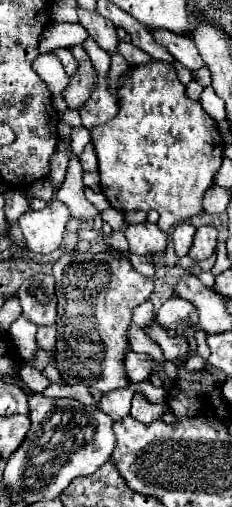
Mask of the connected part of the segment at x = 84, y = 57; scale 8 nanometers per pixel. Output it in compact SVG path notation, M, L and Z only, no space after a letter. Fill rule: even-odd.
M72 46L70 52L78 64L78 72L76 72L76 76L70 76L70 82L64 88L62 98L66 100L68 108L80 110L82 104L90 98L90 92L96 82L96 72L94 72L94 66L82 46Z

